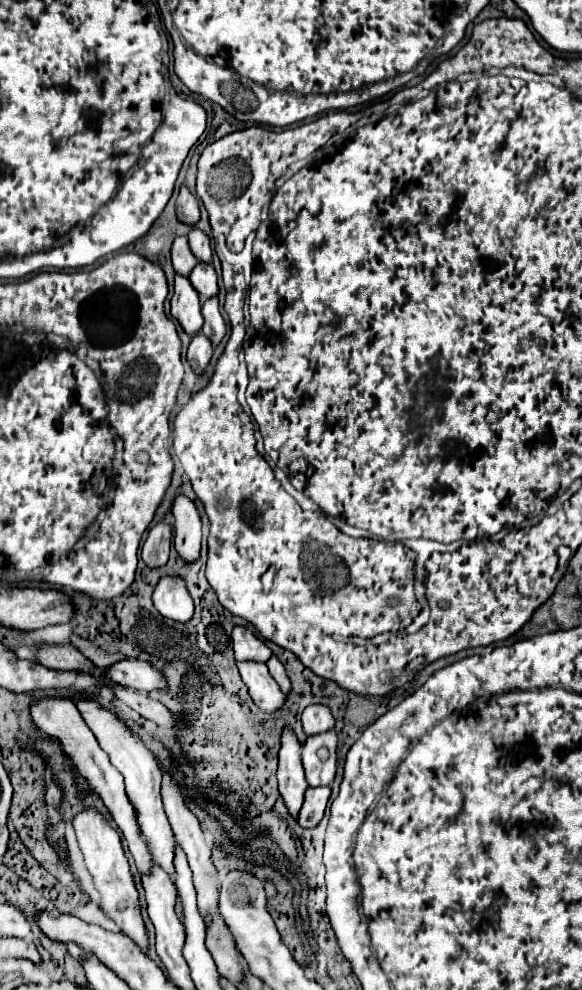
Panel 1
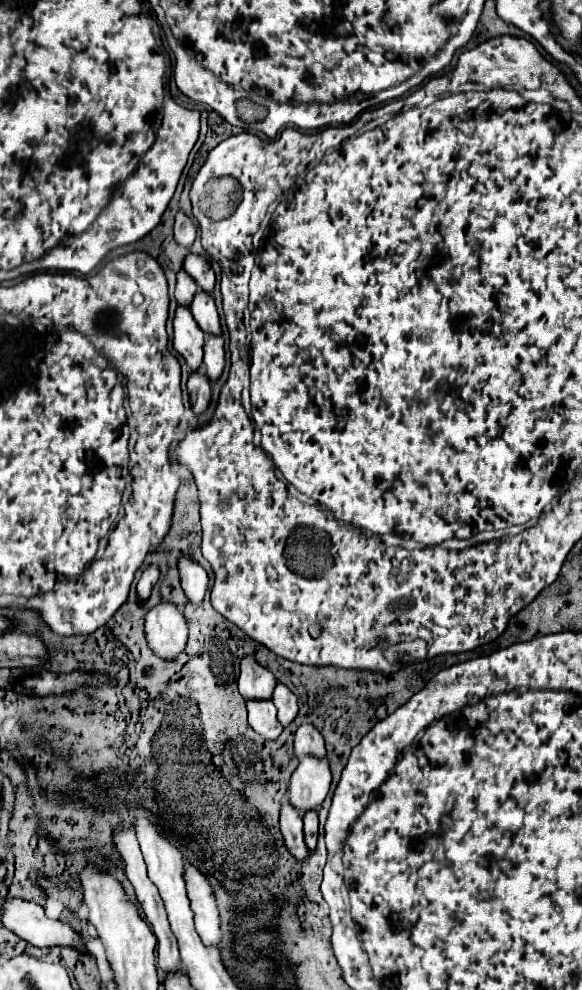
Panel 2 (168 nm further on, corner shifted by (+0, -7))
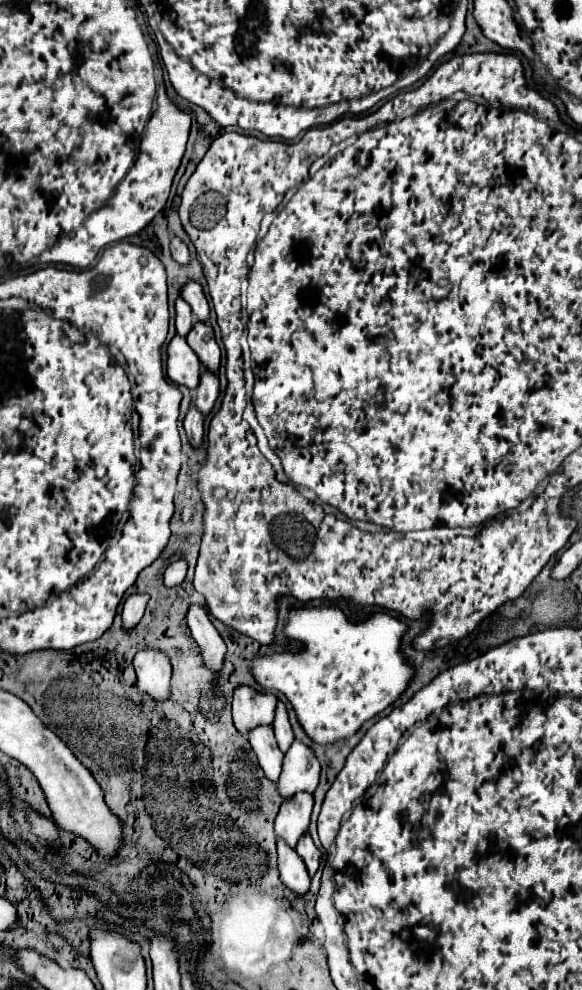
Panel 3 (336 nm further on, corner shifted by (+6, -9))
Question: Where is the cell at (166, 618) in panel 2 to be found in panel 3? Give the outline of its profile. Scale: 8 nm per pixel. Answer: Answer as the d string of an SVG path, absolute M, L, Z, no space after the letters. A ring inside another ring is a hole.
M141 650L137 652L135 660L135 674L137 674L137 688L151 696L155 702L169 700L171 688L171 664L169 658L157 650Z

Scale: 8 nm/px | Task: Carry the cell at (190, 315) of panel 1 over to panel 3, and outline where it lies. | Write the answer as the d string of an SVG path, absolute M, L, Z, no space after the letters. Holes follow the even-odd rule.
M175 336L169 342L167 354L169 354L167 376L175 384L183 384L189 390L197 388L199 376L201 376L201 362L197 360L197 354L189 348L189 344L185 344L185 340L181 340L181 336Z

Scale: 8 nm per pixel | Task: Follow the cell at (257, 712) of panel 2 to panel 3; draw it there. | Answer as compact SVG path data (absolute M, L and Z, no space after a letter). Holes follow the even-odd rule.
M257 728L257 732L253 732L253 736L249 736L249 742L251 742L251 748L257 754L259 766L263 768L265 776L271 782L277 782L279 774L281 774L283 752L277 748L273 728Z

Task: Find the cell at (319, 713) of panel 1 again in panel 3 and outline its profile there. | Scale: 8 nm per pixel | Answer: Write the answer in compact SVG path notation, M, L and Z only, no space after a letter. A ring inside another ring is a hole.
M299 740L293 742L289 752L283 760L283 772L277 782L277 790L283 800L293 798L297 792L313 794L319 784L319 762L311 748L301 744Z

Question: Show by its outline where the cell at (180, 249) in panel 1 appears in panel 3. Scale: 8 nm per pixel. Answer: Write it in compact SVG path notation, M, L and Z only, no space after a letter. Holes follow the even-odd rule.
M177 300L177 304L175 304L175 310L177 310L177 318L175 318L175 326L177 326L177 334L179 336L187 336L189 332L191 332L191 328L193 328L193 314L189 312L189 304L185 304L185 300Z

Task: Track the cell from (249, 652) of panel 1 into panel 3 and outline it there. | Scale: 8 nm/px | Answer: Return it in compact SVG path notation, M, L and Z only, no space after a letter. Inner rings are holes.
M239 686L233 696L233 724L241 736L247 736L257 726L273 726L275 708L277 698L273 694Z

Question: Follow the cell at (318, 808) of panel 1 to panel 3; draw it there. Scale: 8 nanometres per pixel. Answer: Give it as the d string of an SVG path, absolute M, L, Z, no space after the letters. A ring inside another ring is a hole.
M305 836L305 840L301 840L301 844L297 844L297 848L295 848L295 850L297 850L297 854L301 856L301 860L305 862L309 876L313 876L313 874L317 872L317 868L319 868L321 852L319 852L319 850L317 850L317 846L313 844L311 836Z

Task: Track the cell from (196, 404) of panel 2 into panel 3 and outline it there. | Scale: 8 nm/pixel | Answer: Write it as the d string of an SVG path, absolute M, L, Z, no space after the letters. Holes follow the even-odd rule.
M191 408L185 416L185 422L183 422L183 428L187 432L187 438L189 438L189 444L191 448L199 448L201 442L203 442L203 416Z

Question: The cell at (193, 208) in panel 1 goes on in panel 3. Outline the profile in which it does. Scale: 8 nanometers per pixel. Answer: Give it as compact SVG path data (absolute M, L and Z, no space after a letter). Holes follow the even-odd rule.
M171 238L171 254L173 254L173 260L179 262L181 266L189 264L189 250L179 238Z

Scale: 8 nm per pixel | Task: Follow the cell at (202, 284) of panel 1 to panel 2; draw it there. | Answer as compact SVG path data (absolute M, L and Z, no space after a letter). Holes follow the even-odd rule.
M199 290L191 302L191 312L201 326L203 332L209 334L221 334L221 324L219 324L219 314L213 302L213 296L205 290Z

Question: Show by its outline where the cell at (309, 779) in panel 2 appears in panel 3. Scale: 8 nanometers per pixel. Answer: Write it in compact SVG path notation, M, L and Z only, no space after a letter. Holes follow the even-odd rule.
M297 794L293 800L285 800L275 818L275 834L287 846L295 848L299 838L309 832L313 812L313 796Z

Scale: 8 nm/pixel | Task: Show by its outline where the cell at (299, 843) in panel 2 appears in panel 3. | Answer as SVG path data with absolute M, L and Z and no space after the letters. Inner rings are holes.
M277 844L279 852L279 878L281 882L295 894L295 896L305 896L309 892L309 874L305 872L305 864L301 864L301 858L293 848L285 848L285 844Z

